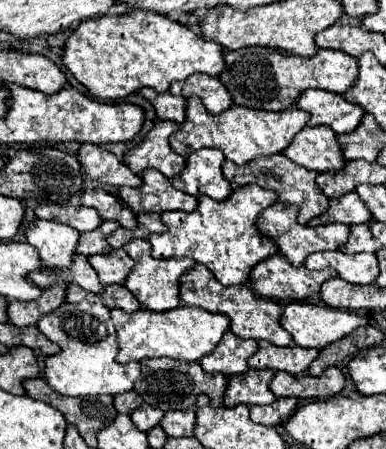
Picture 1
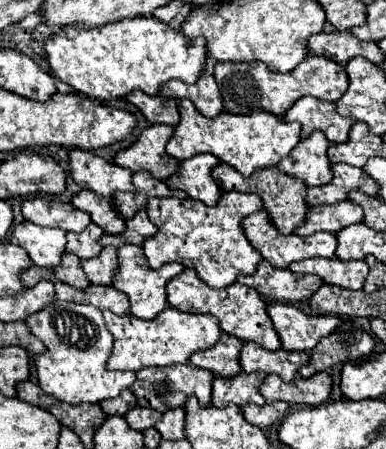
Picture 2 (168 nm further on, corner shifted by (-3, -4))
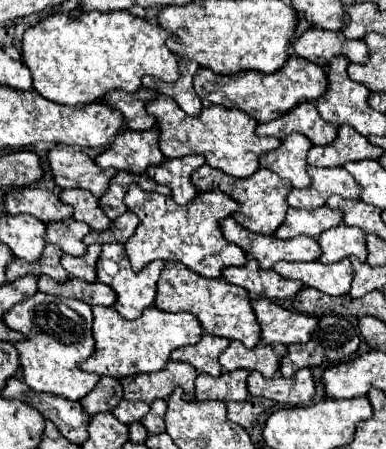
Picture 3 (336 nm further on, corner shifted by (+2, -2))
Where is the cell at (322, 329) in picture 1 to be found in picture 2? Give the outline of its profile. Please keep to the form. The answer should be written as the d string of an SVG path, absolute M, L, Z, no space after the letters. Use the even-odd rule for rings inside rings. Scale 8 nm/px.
M271 303L267 313L287 351L311 351L321 337L339 327L339 317L335 315L307 315L285 303Z

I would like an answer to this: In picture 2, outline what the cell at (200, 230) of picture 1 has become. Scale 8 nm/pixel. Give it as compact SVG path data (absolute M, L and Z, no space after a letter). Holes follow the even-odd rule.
M239 191L223 193L219 203L213 207L203 205L195 199L151 199L147 205L147 213L149 219L159 227L159 231L143 243L149 267L159 269L161 265L175 261L195 269L199 277L207 281L207 285L217 289L235 283L239 275L253 275L263 257L247 241L241 221L249 213L255 213L259 209L263 209L263 201L259 199L259 195Z

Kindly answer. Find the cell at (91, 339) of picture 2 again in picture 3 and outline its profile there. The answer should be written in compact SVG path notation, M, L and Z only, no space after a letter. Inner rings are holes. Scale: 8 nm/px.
M38 291L30 299L14 305L2 319L10 329L24 335L24 339L14 343L14 347L18 351L20 367L24 371L24 383L28 387L70 401L82 399L96 387L100 377L94 373L84 373L78 367L78 363L86 361L94 353L92 311L88 303Z

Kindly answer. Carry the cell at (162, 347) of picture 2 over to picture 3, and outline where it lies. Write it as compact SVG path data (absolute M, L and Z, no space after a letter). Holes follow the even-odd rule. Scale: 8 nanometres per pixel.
M92 307L94 311L94 355L82 363L82 371L110 375L116 379L162 371L174 349L198 343L202 327L192 313L164 313L156 307L148 307L140 319L128 321L114 311L114 307Z

